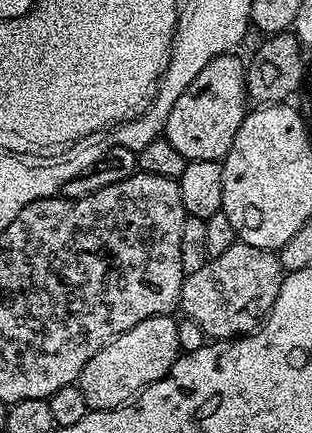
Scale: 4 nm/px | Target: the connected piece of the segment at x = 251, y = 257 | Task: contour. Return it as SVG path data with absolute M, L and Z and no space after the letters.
M234 242L223 254L212 257L195 274L186 276L181 287L180 311L199 322L206 337L232 340L257 331L275 306L283 279L278 253L267 248Z

